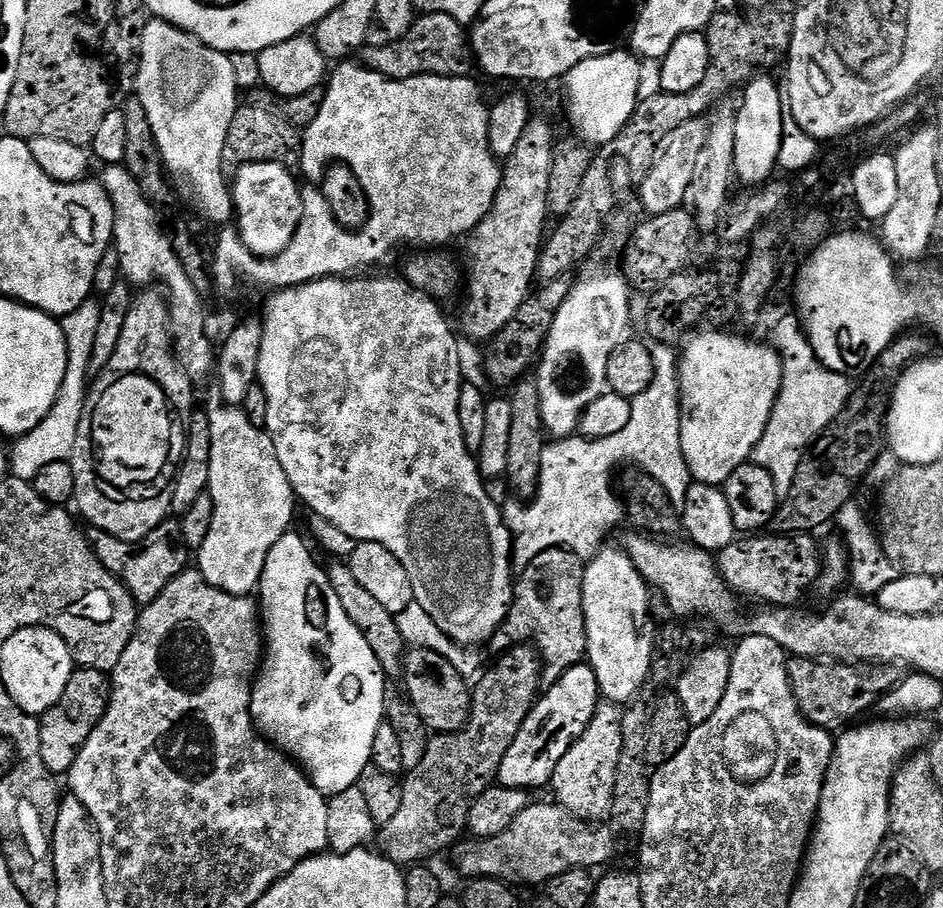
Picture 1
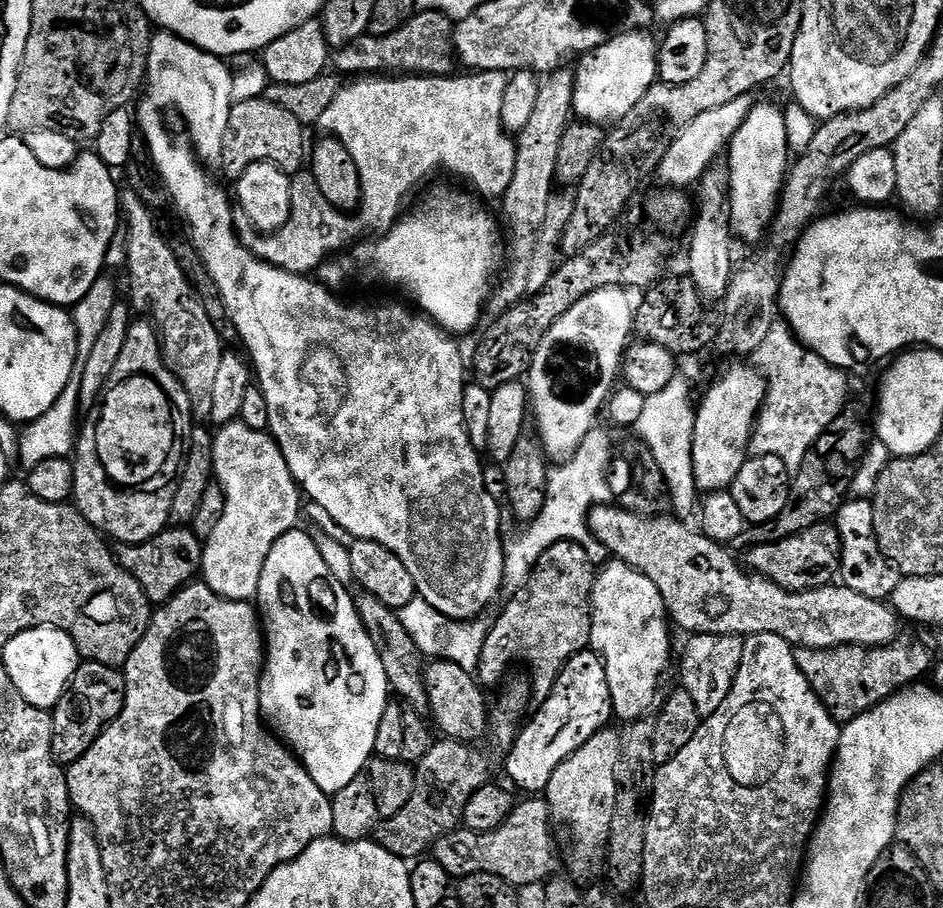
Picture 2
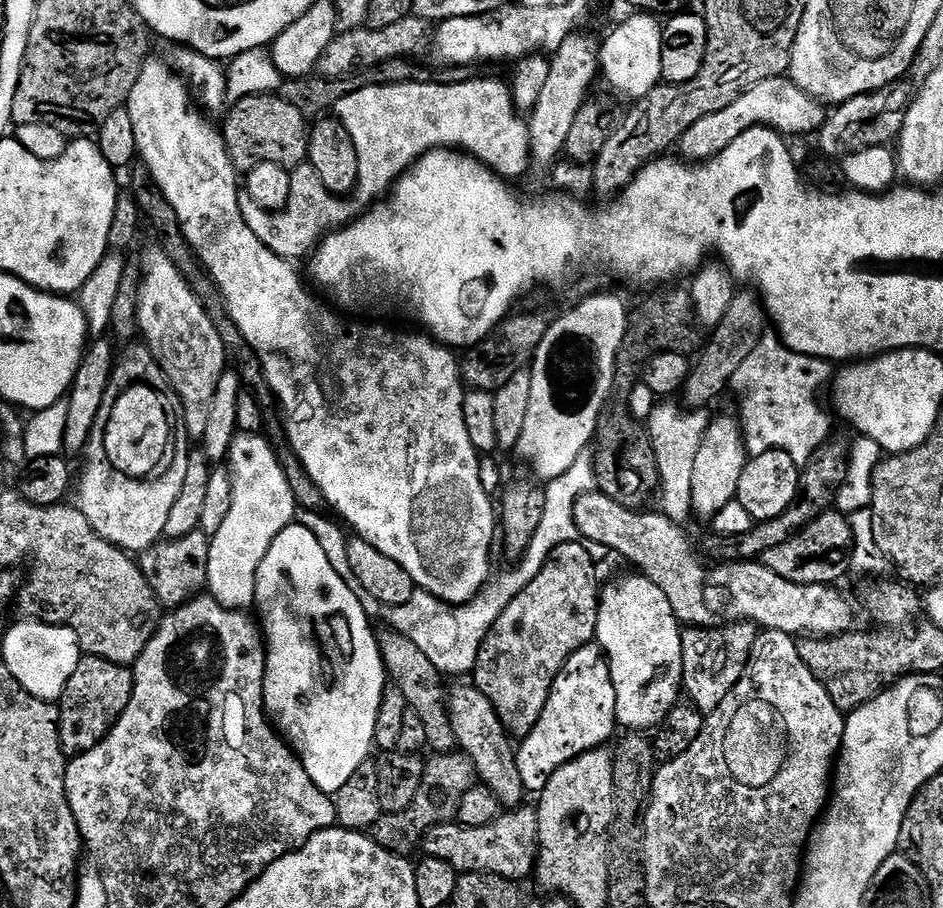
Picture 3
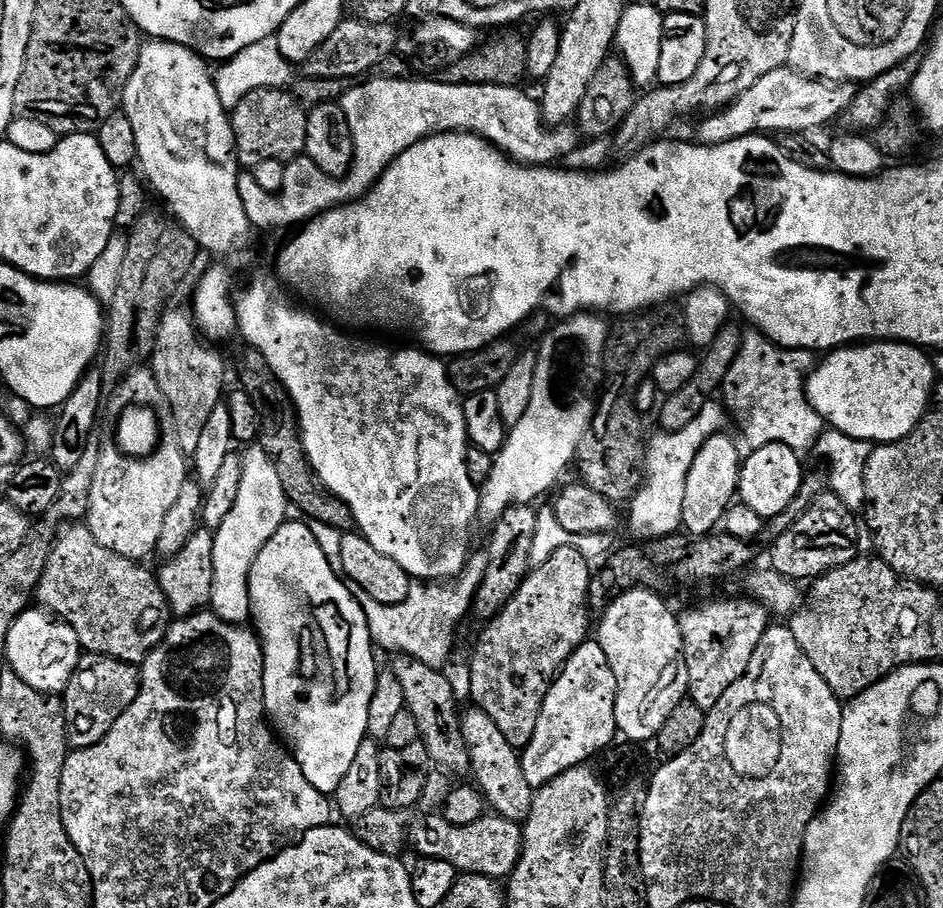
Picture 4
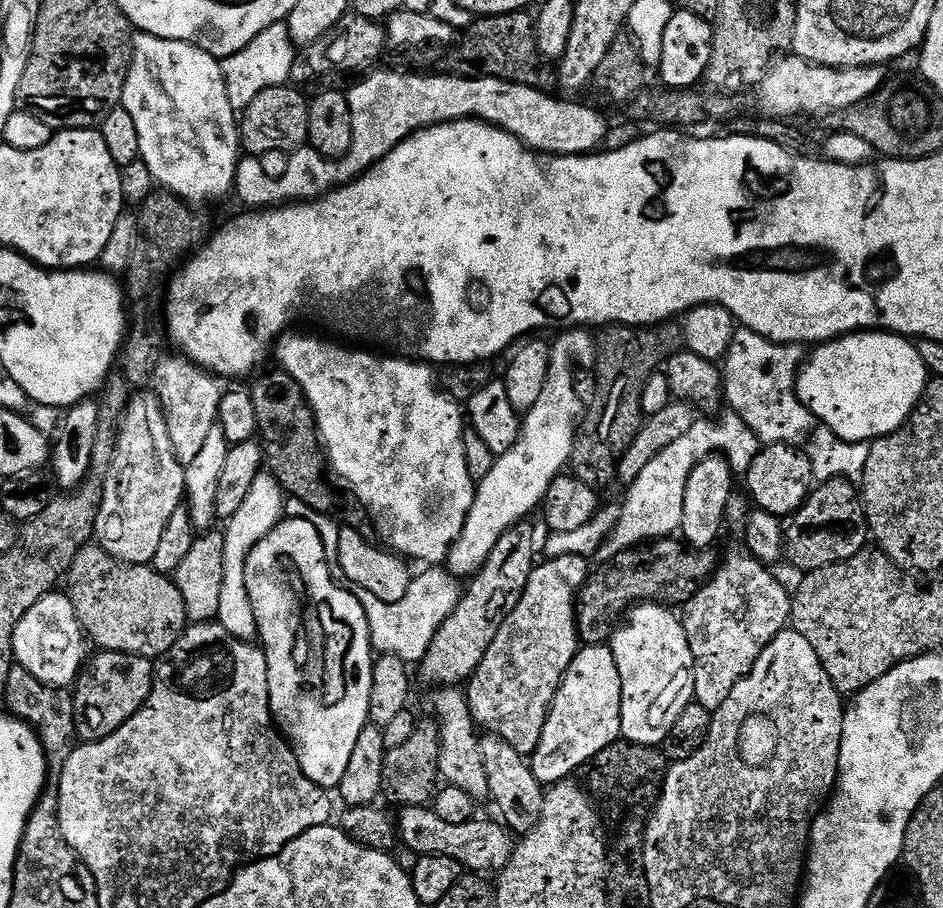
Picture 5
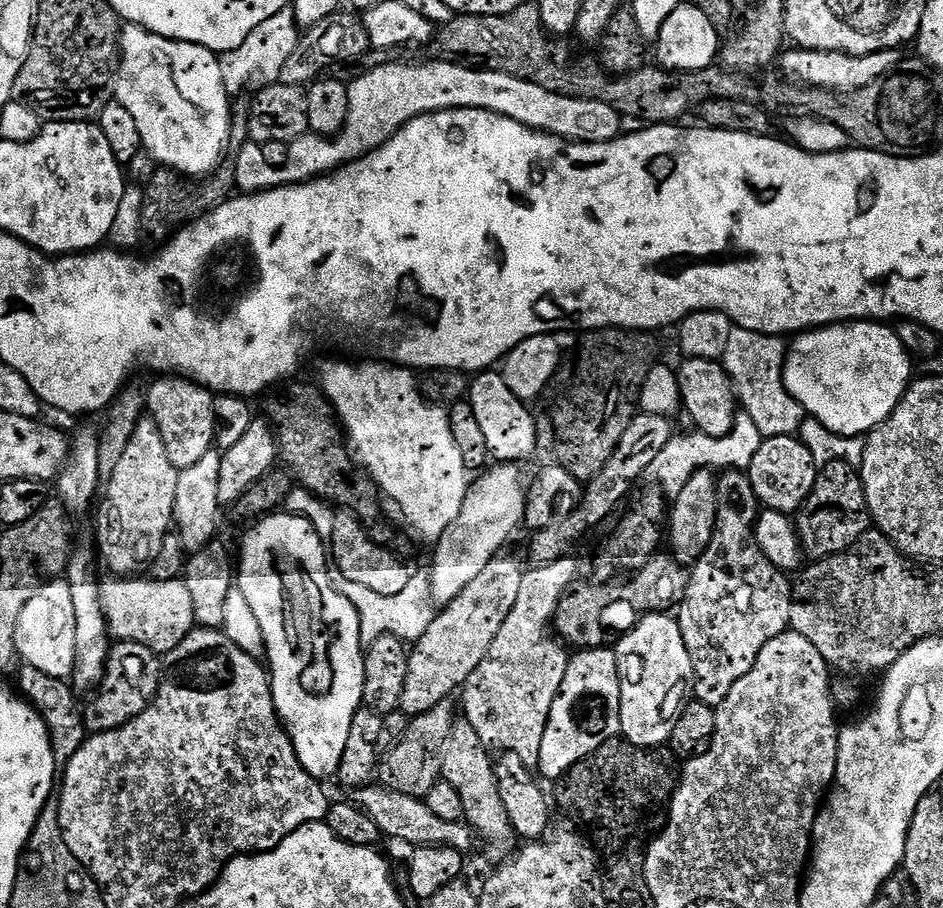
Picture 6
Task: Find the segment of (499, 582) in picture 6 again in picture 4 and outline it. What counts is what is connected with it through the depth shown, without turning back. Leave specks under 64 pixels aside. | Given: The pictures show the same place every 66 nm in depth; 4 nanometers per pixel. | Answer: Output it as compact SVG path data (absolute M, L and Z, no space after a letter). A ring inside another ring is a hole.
M515 504L491 525L490 532L493 532L493 536L488 544L488 552L486 551L484 576L475 596L475 614L477 612L483 618L494 617L512 601L520 589L520 583L528 577L532 568L531 547L534 545L538 520L537 509L532 504Z

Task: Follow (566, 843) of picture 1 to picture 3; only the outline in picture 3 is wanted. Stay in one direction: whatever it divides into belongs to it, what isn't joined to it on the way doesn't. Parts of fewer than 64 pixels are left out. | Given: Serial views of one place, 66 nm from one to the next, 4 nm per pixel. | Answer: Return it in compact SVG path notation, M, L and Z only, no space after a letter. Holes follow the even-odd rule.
M521 806L505 811L486 826L467 828L458 823L439 824L427 832L422 841L424 856L442 858L454 866L457 874L485 872L498 874L513 882L521 882L533 875L538 851L538 818L535 807Z

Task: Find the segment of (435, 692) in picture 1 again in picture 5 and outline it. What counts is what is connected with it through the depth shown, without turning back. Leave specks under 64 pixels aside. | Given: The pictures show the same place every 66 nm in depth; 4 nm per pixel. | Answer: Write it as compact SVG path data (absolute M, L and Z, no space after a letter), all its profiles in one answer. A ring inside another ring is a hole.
M485 735L480 741L482 766L486 768L486 782L488 783L488 796L496 803L500 811L499 819L513 833L523 834L529 832L540 820L542 806L544 805L545 785L534 778L531 763L518 754L501 736Z

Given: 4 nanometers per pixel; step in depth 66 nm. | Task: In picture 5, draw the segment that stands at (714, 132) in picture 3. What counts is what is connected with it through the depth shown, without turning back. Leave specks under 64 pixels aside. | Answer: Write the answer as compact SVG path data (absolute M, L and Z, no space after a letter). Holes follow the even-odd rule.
M795 54L785 55L784 59L777 60L775 66L768 71L766 78L758 86L760 92L760 108L763 115L768 118L796 118L805 112L808 116L816 116L819 112L831 114L840 112L843 108L849 108L855 104L861 104L868 100L889 79L889 69L884 66L873 66L870 68L824 68L821 64L811 64Z

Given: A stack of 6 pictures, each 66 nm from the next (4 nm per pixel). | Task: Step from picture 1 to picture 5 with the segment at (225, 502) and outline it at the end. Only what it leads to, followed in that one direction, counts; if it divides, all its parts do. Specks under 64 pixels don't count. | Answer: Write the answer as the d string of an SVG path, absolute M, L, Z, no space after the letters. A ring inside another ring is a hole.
M267 470L261 471L260 475L254 478L254 482L250 486L250 494L246 494L246 502L242 502L238 514L231 516L222 528L226 554L224 554L225 564L222 573L222 595L220 595L216 620L226 631L234 634L234 638L239 640L252 642L258 636L254 606L250 602L250 594L246 590L248 555L250 550L254 550L254 546L258 546L258 542L262 542L262 538L266 538L270 534L270 530L274 530L279 526L280 521L285 519L285 499L286 493L280 487L280 483L273 478L272 473Z

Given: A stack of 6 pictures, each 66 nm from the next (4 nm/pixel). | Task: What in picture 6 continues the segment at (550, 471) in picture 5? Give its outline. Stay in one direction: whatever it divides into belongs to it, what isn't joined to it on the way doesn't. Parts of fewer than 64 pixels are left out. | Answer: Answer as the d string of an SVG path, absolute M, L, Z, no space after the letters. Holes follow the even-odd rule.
M500 462L481 471L469 483L462 511L458 513L458 518L454 518L454 522L450 522L442 538L434 545L436 557L430 566L429 578L434 605L443 606L458 598L458 594L462 594L462 590L466 590L471 580L486 567L486 562L500 555L512 531L523 525L526 480L524 484L520 468L521 465L516 462Z

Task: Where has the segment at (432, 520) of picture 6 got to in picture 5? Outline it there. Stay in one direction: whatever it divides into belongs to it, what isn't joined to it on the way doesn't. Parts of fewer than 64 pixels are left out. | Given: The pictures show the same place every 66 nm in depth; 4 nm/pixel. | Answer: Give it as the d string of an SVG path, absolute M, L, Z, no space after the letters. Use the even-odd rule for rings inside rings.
M285 335L275 345L274 356L280 359L279 367L283 371L289 372L294 378L294 382L298 382L298 386L302 386L302 390L308 399L308 404L312 408L312 413L316 415L318 439L323 451L326 453L326 460L331 471L333 473L336 471L348 483L349 490L356 495L353 497L368 511L375 535L377 537L380 535L389 544L385 545L393 553L399 554L409 561L425 560L424 564L428 566L443 565L447 561L448 552L452 549L453 542L458 538L458 534L462 532L462 526L470 514L470 506L476 497L476 484L466 470L466 454L464 453L466 420L462 415L461 405L457 401L451 400L449 396L444 395L443 391L438 387L437 373L427 363L417 362L412 358L401 358L396 354L375 356L372 350L364 350L368 352L351 352L350 349L343 348L340 344L331 344L328 340L319 340L316 336L287 336Z

